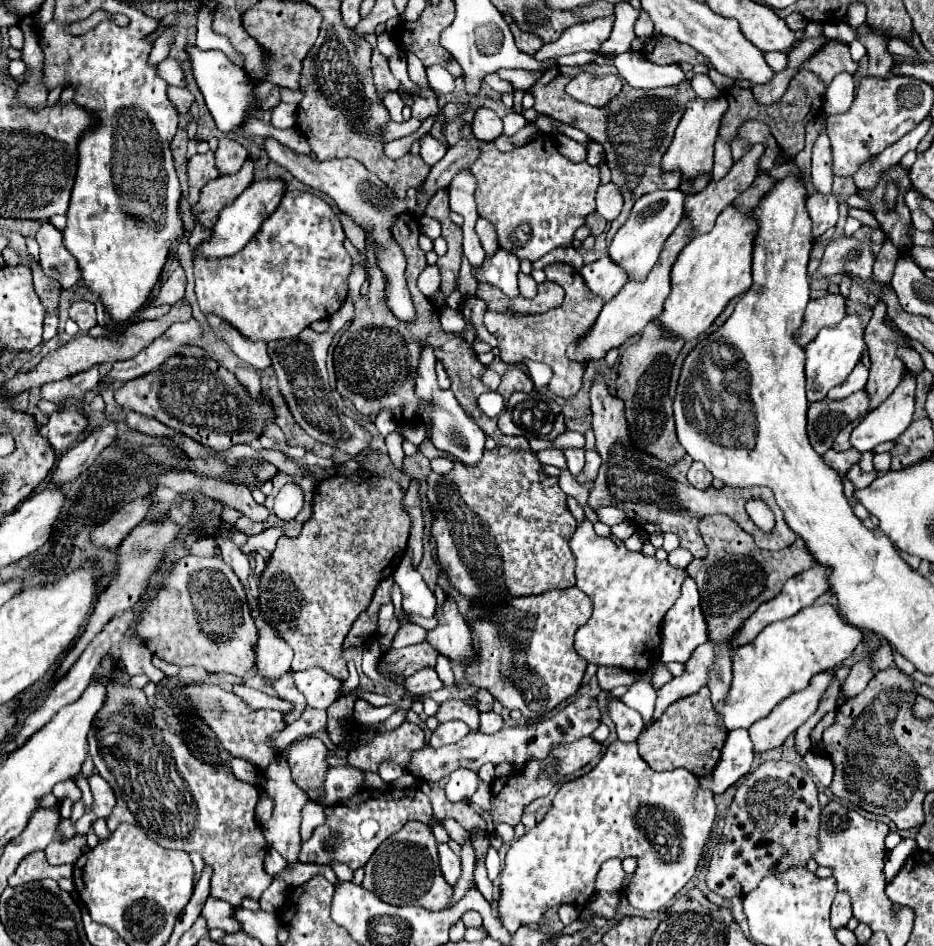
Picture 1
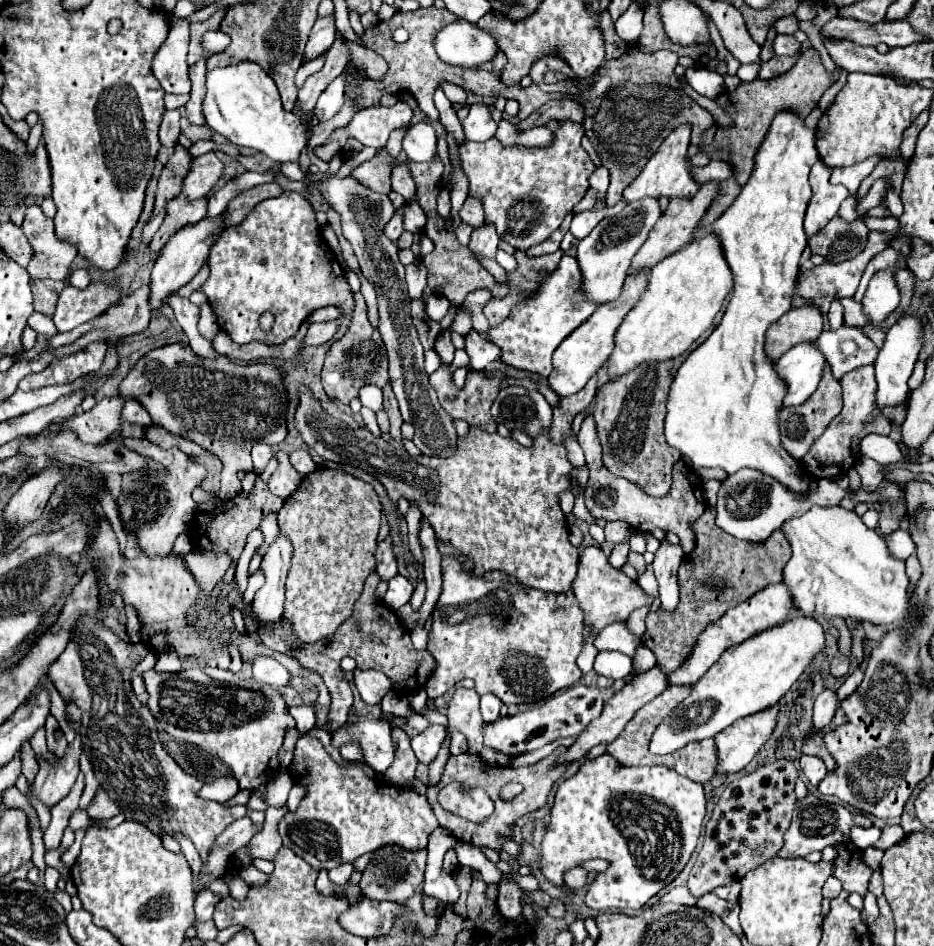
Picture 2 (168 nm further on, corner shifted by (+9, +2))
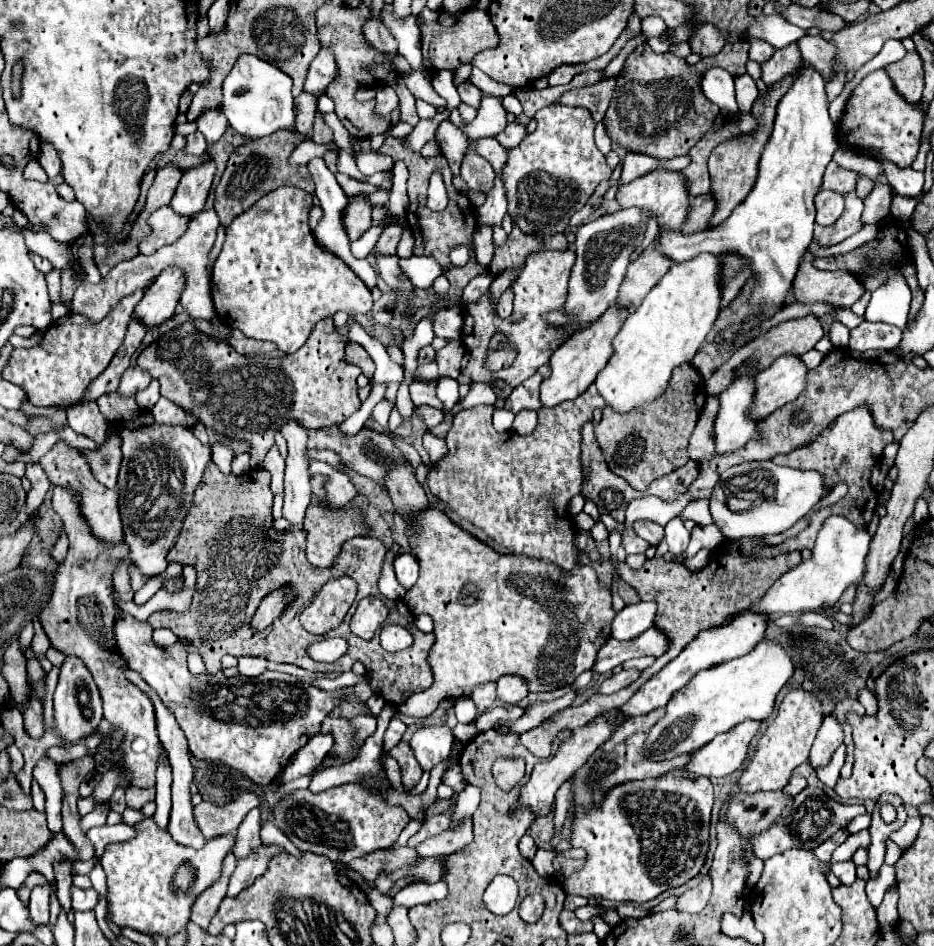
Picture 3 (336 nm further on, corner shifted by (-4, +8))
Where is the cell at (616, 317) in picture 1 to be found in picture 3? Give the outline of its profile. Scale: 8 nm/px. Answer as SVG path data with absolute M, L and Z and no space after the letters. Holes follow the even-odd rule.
M613 304L605 312L605 316L601 316L601 320L595 320L593 324L587 324L585 328L581 328L579 332L575 332L573 338L569 338L565 342L565 346L561 346L561 348L557 348L557 352L553 352L551 364L549 364L551 376L547 380L543 380L543 384L541 384L541 400L545 406L555 406L559 402L573 400L581 392L585 392L591 382L595 382L597 374L607 366L609 358L613 356L613 338L617 336L619 328L623 326L627 316L629 316L627 308Z

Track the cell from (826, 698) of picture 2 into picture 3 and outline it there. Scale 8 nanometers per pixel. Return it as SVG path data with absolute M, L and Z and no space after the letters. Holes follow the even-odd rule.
M831 714L831 716L825 716L819 732L817 732L817 738L813 742L813 748L811 748L811 754L809 754L809 762L813 768L817 766L823 766L829 762L831 754L835 752L835 748L843 744L843 728L841 728L841 722Z

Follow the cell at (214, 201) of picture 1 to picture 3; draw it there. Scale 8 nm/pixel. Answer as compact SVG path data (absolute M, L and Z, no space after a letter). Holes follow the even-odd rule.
M171 206L159 208L157 212L153 212L149 216L149 226L153 228L153 232L151 232L151 236L147 236L147 238L141 240L139 252L149 256L149 254L157 252L161 246L173 244L189 228L189 222L191 222L189 216L177 214Z

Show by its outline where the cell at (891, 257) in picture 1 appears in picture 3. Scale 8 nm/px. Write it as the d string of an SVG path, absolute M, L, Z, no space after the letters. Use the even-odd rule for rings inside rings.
M803 260L797 280L793 282L793 292L797 302L803 304L829 302L837 308L851 308L853 302L863 296L865 288L853 272L819 270L811 262Z

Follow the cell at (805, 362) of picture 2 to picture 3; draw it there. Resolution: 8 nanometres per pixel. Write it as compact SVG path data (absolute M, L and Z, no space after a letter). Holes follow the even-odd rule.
M783 354L773 366L757 374L757 400L753 416L767 418L777 408L797 400L805 392L809 368L795 354Z

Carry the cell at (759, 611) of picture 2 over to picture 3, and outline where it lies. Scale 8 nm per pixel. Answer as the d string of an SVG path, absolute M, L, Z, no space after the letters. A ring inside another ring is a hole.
M741 610L733 616L733 620L729 620L729 624L723 626L715 626L715 628L707 628L703 632L699 632L699 636L689 642L685 646L685 650L673 660L669 662L657 676L653 676L653 680L649 680L649 684L645 684L645 688L641 688L641 692L635 692L633 698L629 700L629 704L623 704L621 708L625 708L625 716L641 716L641 714L649 714L651 710L665 706L673 692L685 688L695 674L699 674L705 668L713 668L717 664L729 662L737 656L747 654L753 646L757 646L767 630L769 624L769 616L763 612L749 612L749 610Z

